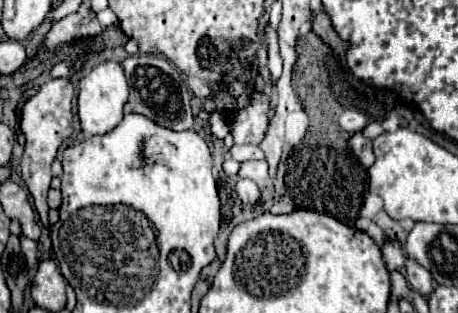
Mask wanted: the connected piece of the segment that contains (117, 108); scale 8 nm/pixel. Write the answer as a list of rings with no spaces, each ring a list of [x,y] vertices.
[[[109,59],[97,63],[89,73],[79,79],[79,95],[77,95],[77,113],[81,121],[81,129],[87,135],[109,133],[123,119],[123,105],[129,95],[129,85],[123,75],[121,63]]]

